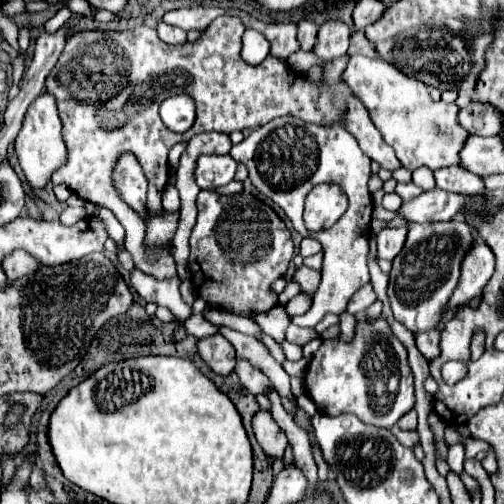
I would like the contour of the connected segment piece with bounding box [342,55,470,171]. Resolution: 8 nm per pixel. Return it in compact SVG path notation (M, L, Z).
M364 55L350 57L342 81L368 109L372 123L382 133L384 141L394 147L400 163L414 171L416 167L442 169L450 165L460 165L460 151L470 133L458 121L458 105L434 101L430 97L428 85L404 75L392 63L384 59L368 59Z

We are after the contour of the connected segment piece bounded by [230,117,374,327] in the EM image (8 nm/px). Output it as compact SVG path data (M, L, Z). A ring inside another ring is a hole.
M280 117L258 129L254 129L242 143L234 145L230 155L238 163L246 163L252 185L270 197L276 205L284 209L294 229L302 237L312 237L322 243L324 265L322 265L322 283L314 295L312 307L300 315L292 317L292 323L298 327L314 327L322 321L326 313L340 315L346 311L350 297L370 283L368 273L368 241L370 241L370 221L372 221L372 197L368 191L370 159L362 153L358 141L340 125L318 127L304 123L296 117ZM320 183L336 183L348 195L348 211L326 231L312 233L304 227L302 211L304 197Z

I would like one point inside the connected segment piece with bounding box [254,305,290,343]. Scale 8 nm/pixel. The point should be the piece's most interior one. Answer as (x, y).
(274, 324)

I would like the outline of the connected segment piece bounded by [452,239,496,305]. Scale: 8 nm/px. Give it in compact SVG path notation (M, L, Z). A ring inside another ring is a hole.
M478 239L476 247L472 247L472 253L468 253L468 259L464 259L460 287L456 287L456 295L452 295L452 305L466 305L470 299L480 297L494 273L494 267L496 257L492 249Z

